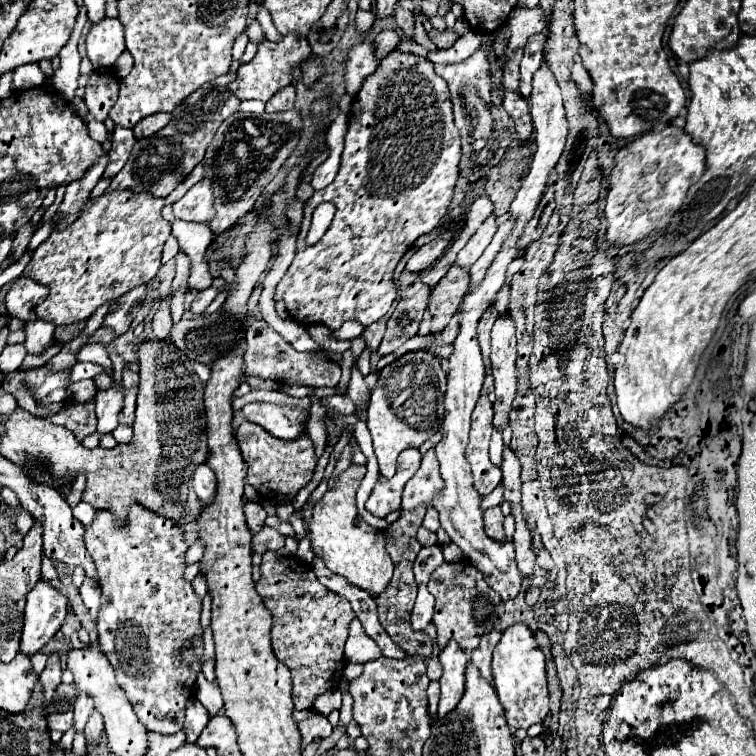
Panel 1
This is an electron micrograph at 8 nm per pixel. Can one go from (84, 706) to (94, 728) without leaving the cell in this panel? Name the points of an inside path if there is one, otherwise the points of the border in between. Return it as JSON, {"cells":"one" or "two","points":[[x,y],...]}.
{"cells":"two","points":[[84,733],[86,724],[88,723],[88,720],[90,719],[90,716],[92,715],[92,712],[95,709]]}

